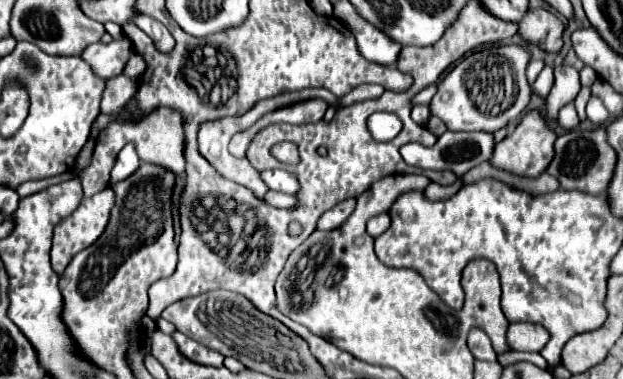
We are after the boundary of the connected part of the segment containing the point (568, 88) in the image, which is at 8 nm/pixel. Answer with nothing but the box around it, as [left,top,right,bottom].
[547,65,581,119]

